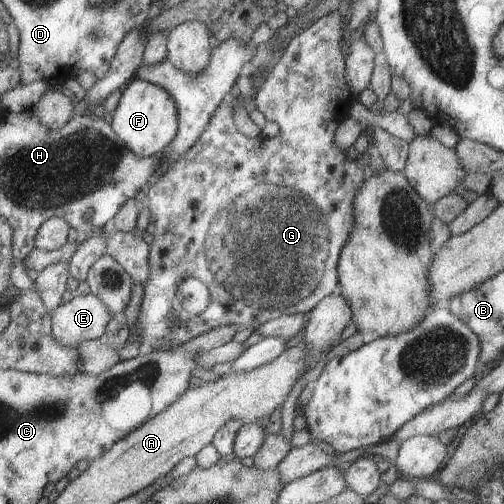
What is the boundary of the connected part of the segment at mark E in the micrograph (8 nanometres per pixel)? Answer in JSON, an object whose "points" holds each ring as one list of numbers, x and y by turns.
{"points":[[91,292,74,293,71,300,48,314,53,340,69,348,86,340,102,338,105,326,114,319,109,308]]}

